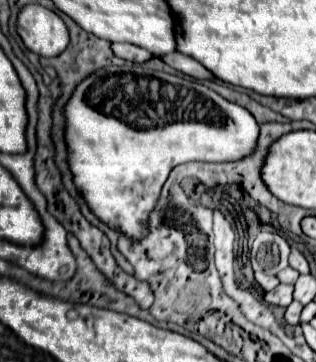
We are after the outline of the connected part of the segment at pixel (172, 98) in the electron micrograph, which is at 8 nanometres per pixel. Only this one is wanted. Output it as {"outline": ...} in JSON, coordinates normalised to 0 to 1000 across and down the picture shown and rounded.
{"outline":[[[396,177],[396,182],[345,182],[345,188],[320,188],[307,193],[294,210],[282,210],[275,221],[263,221],[225,276],[212,282],[206,293],[206,326],[212,326],[212,359],[206,359],[206,381],[212,381],[212,403],[218,403],[218,459],[225,459],[225,475],[237,486],[237,514],[244,525],[256,530],[256,541],[275,552],[288,586],[326,608],[345,630],[358,635],[377,635],[415,657],[446,657],[459,652],[465,630],[459,630],[459,608],[472,597],[472,586],[491,575],[497,564],[497,547],[503,547],[503,530],[509,530],[509,514],[516,503],[528,497],[535,475],[560,459],[560,453],[579,453],[579,448],[611,448],[611,442],[636,442],[636,448],[744,448],[744,442],[763,442],[775,431],[788,431],[807,403],[813,403],[813,381],[820,381],[820,343],[813,331],[801,326],[801,315],[788,304],[775,304],[769,293],[756,287],[737,287],[725,276],[712,276],[706,265],[693,265],[687,254],[674,254],[668,243],[617,227],[617,221],[598,221],[598,215],[579,215],[579,210],[547,210],[547,204],[528,204],[528,199],[497,199],[497,193],[478,193],[478,188],[459,188],[453,177]]]}

